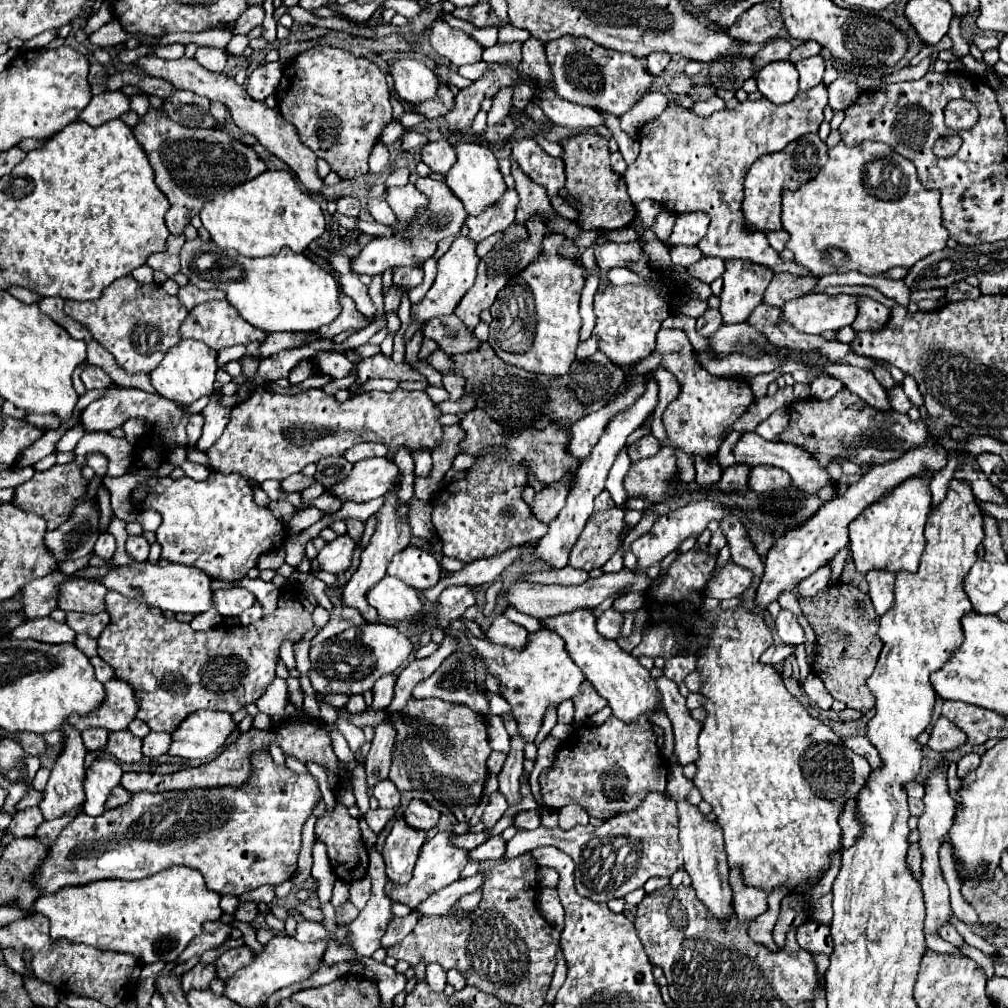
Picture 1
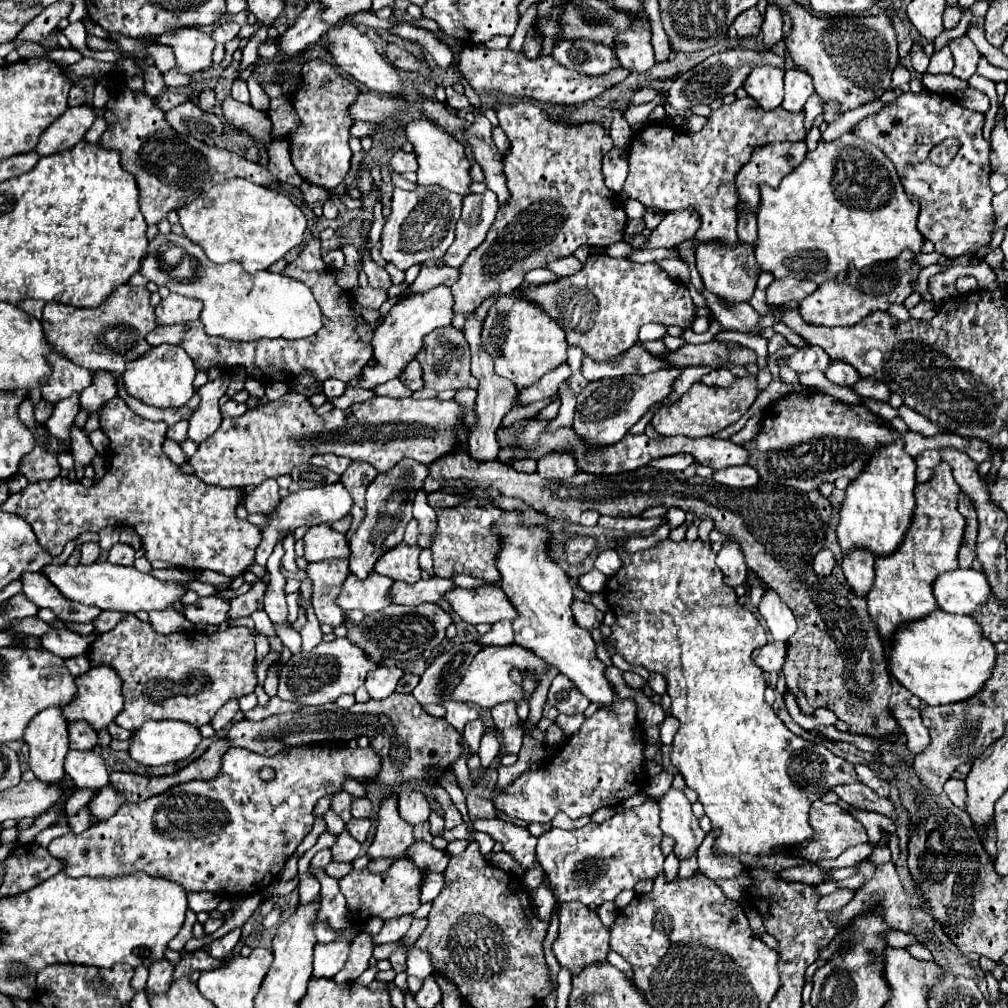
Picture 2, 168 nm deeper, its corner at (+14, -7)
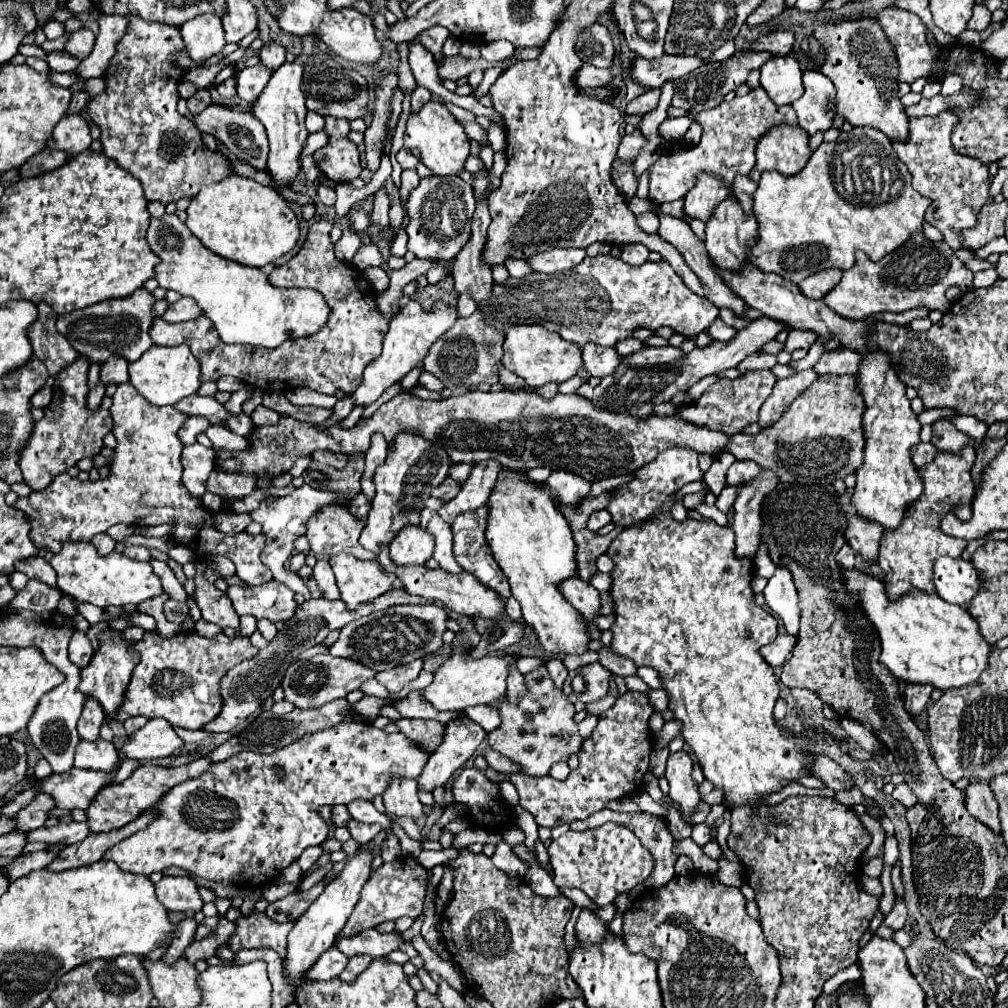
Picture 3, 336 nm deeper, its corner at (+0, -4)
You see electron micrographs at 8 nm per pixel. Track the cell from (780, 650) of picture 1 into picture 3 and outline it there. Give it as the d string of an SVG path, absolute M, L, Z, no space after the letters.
M777 635L777 639L765 647L761 647L761 657L771 665L771 667L779 667L787 661L793 645L795 645L795 637L791 635Z

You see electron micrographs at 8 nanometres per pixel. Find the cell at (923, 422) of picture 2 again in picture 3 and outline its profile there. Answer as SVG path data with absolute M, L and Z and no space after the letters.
M957 415L957 417L953 417L951 421L955 423L955 427L957 427L959 431L963 431L963 433L969 435L971 439L975 439L975 443L981 443L981 441L983 441L983 435L985 435L987 429L989 429L985 423L977 421L975 417L967 417L967 415Z

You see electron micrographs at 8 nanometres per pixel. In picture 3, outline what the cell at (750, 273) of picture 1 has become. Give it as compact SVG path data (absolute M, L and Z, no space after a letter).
M727 197L725 201L721 201L721 205L715 207L709 221L705 223L705 235L707 235L705 247L707 247L707 253L713 259L713 263L727 271L737 271L737 269L741 269L741 265L747 263L749 247L755 243L757 221L753 215L749 215L741 209L741 205L735 197Z

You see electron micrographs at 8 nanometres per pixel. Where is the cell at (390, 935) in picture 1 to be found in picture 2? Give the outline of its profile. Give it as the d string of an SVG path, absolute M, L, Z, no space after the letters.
M359 932L359 936L355 938L353 942L353 948L351 948L351 960L349 964L333 978L335 982L351 982L355 980L363 970L369 968L369 960L371 960L371 954L373 954L373 934L369 932Z

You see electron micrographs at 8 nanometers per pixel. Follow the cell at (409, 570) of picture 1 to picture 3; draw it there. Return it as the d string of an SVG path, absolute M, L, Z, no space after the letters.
M407 525L407 529L401 529L389 543L391 559L397 565L423 565L427 559L431 559L433 545L433 535L427 529Z

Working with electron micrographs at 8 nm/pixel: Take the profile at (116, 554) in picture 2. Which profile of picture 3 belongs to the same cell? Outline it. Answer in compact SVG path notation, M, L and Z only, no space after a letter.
M127 545L123 555L129 559L135 559L135 561L151 561L151 551L145 547L137 547L137 545Z

